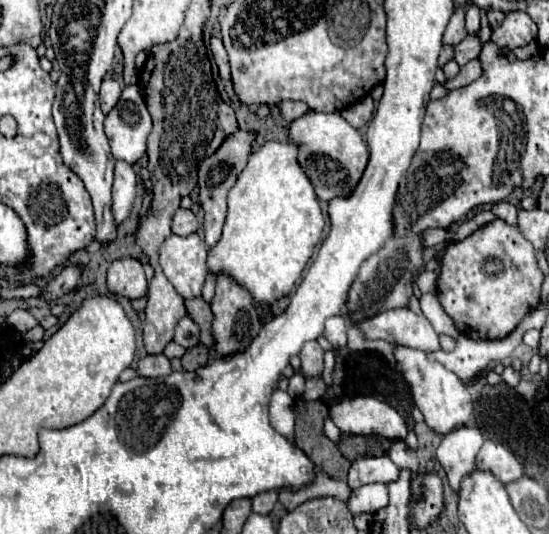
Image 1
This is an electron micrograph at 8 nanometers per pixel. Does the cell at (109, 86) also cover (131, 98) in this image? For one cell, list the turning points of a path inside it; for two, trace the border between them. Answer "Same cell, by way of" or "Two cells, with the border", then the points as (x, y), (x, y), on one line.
Two cells, with the border (105, 115), (109, 114), (109, 112), (111, 112), (111, 110), (117, 105), (117, 102), (119, 102), (123, 86)

